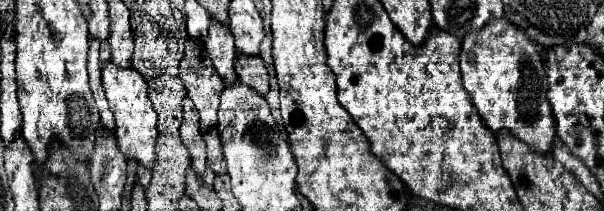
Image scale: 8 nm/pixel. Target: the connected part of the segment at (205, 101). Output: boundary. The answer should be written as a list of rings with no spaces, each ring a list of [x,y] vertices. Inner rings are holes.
[[[187,41],[185,55],[179,63],[179,77],[187,89],[187,97],[193,101],[201,117],[201,131],[209,131],[217,125],[219,95],[225,85],[219,73],[213,69],[205,45]]]

